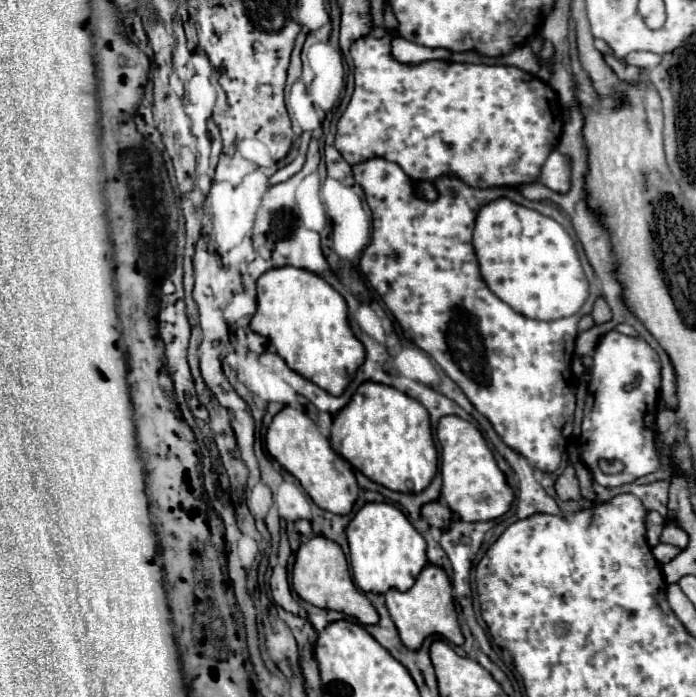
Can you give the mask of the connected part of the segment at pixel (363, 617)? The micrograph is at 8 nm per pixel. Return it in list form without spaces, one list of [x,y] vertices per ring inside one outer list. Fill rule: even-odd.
[[[312,537],[308,543],[300,545],[300,549],[296,553],[294,571],[292,571],[292,585],[304,601],[308,601],[320,609],[340,611],[348,617],[354,617],[362,625],[376,625],[380,621],[380,617],[378,617],[376,609],[372,607],[372,603],[368,601],[368,597],[364,597],[364,593],[360,589],[356,589],[342,549],[326,537]]]

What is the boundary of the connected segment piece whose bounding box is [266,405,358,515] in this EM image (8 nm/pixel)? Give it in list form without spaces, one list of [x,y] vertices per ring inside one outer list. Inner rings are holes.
[[[286,405],[268,427],[266,449],[288,473],[292,473],[302,483],[304,491],[318,507],[336,515],[346,515],[352,511],[352,505],[358,497],[356,475],[330,447],[330,441],[318,431],[316,423],[304,411]]]

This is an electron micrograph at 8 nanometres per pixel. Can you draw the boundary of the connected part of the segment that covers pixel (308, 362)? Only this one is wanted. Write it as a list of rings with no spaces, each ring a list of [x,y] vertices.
[[[274,267],[260,275],[256,303],[258,303],[258,311],[250,323],[252,331],[264,335],[276,347],[276,353],[288,363],[290,369],[294,369],[302,377],[310,379],[318,387],[326,389],[328,393],[342,395],[344,389],[348,387],[350,379],[354,377],[356,369],[364,363],[364,357],[366,357],[364,345],[356,339],[356,335],[350,329],[348,305],[346,305],[344,297],[334,287],[330,287],[322,277],[318,277],[306,269]]]

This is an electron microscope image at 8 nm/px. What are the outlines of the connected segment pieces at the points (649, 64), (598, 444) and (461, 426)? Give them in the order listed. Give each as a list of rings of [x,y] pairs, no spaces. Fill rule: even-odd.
[[[634,51],[626,57],[626,61],[630,65],[636,65],[636,67],[646,67],[646,69],[652,69],[660,63],[660,55],[656,53],[650,53],[650,51]]]
[[[616,329],[604,333],[596,345],[594,351],[594,367],[592,367],[592,379],[588,385],[586,405],[584,405],[584,419],[582,419],[582,433],[578,443],[578,453],[584,465],[588,465],[594,481],[602,487],[620,487],[624,483],[632,483],[644,475],[654,473],[660,467],[660,457],[656,455],[654,443],[656,443],[656,413],[658,413],[658,401],[660,401],[660,379],[662,379],[662,363],[658,353],[640,337],[622,335]],[[636,377],[640,377],[640,383],[636,387],[630,387]],[[598,459],[618,459],[624,463],[624,469],[616,475],[604,475],[598,467]]]
[[[448,415],[440,419],[436,435],[442,445],[442,497],[448,507],[464,521],[492,521],[504,515],[514,501],[514,489],[496,465],[482,433],[470,421]]]

